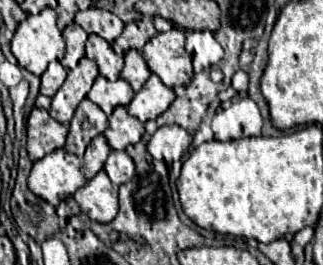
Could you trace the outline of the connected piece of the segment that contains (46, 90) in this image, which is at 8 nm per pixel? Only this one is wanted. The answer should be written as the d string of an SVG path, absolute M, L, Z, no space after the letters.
M52 61L40 77L40 93L52 97L62 87L64 79L66 79L66 69L58 61Z

